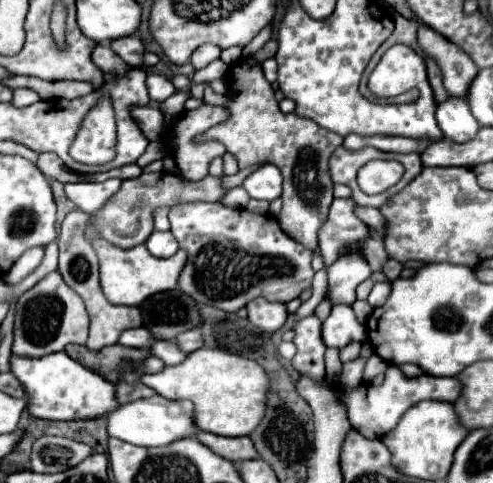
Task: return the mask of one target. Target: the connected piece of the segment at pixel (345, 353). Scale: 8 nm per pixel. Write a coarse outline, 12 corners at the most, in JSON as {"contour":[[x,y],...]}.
{"contour":[[353,341],[341,349],[343,363],[361,355],[361,343]]}

